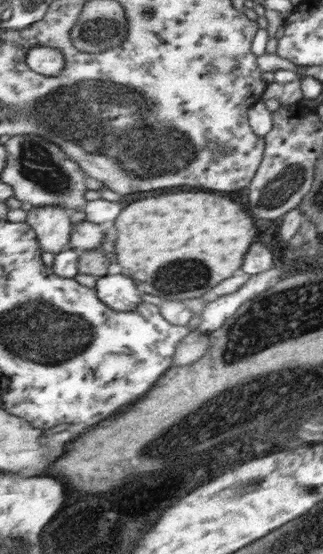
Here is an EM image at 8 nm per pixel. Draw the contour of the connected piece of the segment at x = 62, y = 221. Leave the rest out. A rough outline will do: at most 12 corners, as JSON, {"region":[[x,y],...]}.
{"region":[[34,206],[25,221],[42,251],[70,249],[74,225],[65,207]]}

